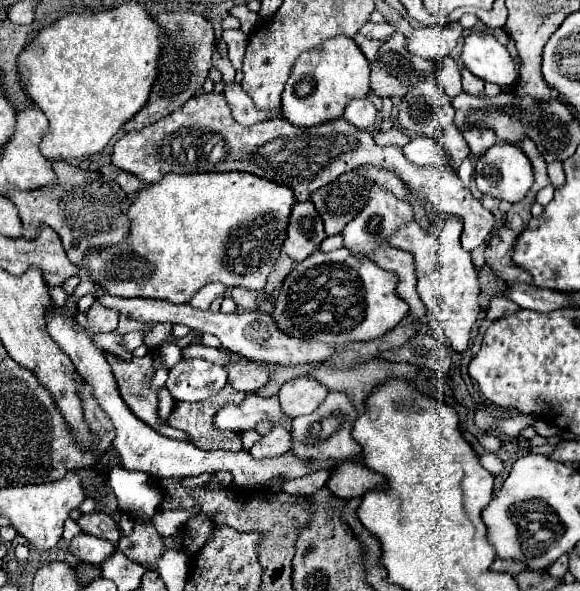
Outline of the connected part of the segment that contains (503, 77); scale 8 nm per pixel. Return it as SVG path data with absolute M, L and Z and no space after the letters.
M473 29L463 45L465 67L477 77L499 87L511 87L519 81L519 63L513 61L509 49L491 33Z

